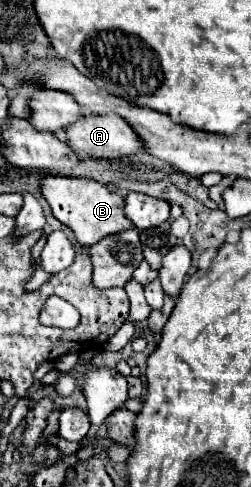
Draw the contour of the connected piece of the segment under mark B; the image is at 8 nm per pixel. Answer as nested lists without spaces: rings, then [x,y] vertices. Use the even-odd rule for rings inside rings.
[[[42,175],[40,193],[52,207],[52,215],[66,227],[72,229],[76,241],[84,247],[100,241],[106,235],[130,229],[132,223],[124,215],[124,197],[100,185],[92,177],[74,175]]]

